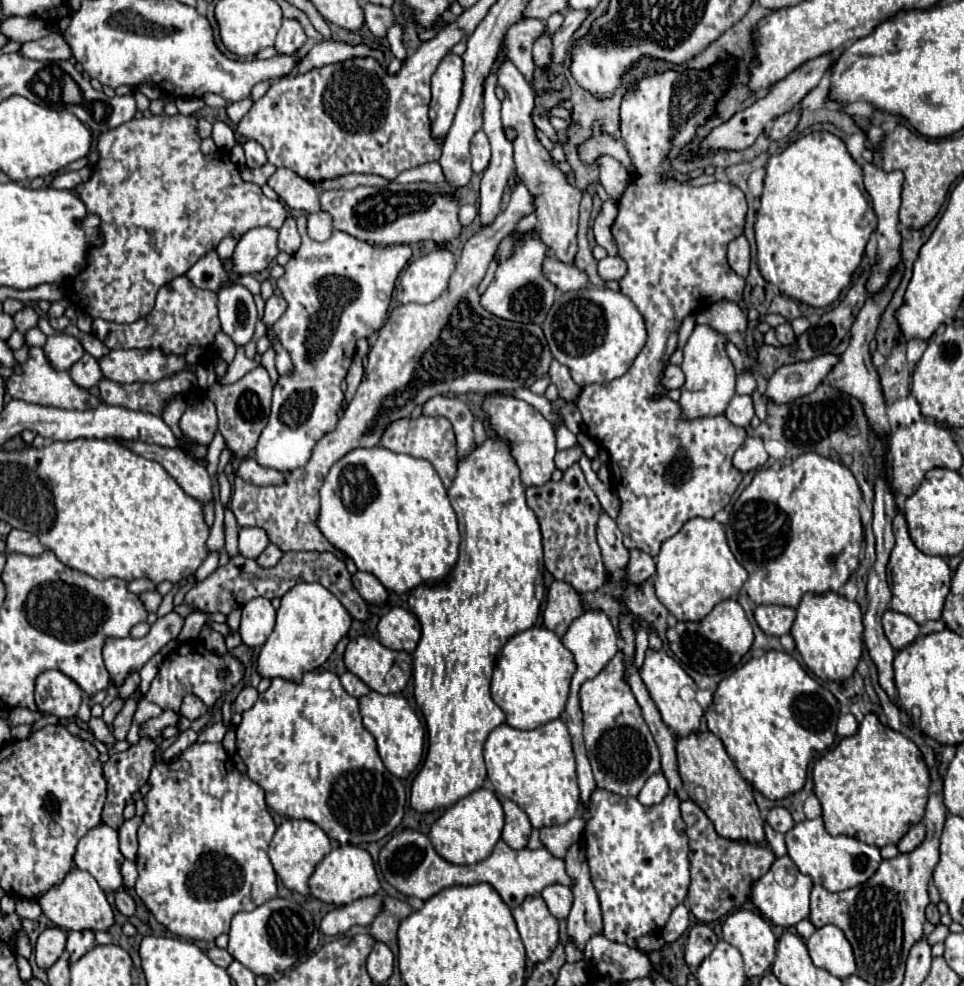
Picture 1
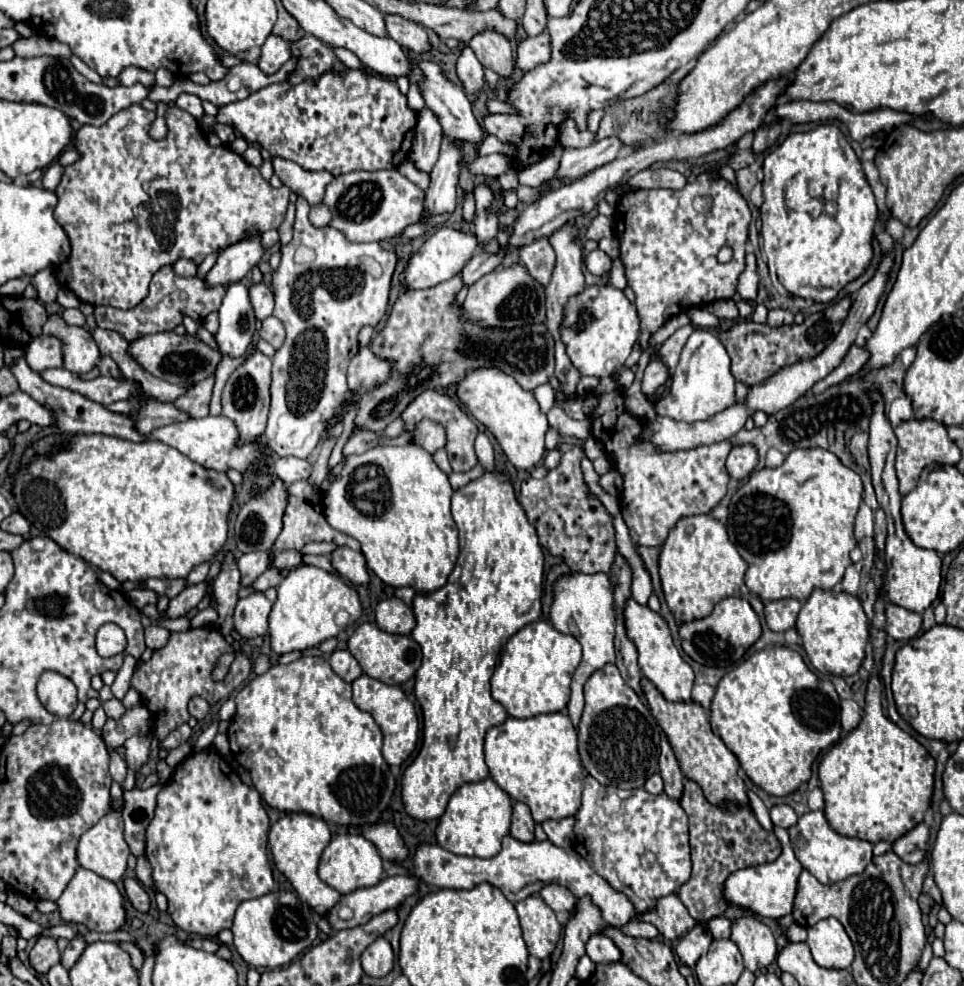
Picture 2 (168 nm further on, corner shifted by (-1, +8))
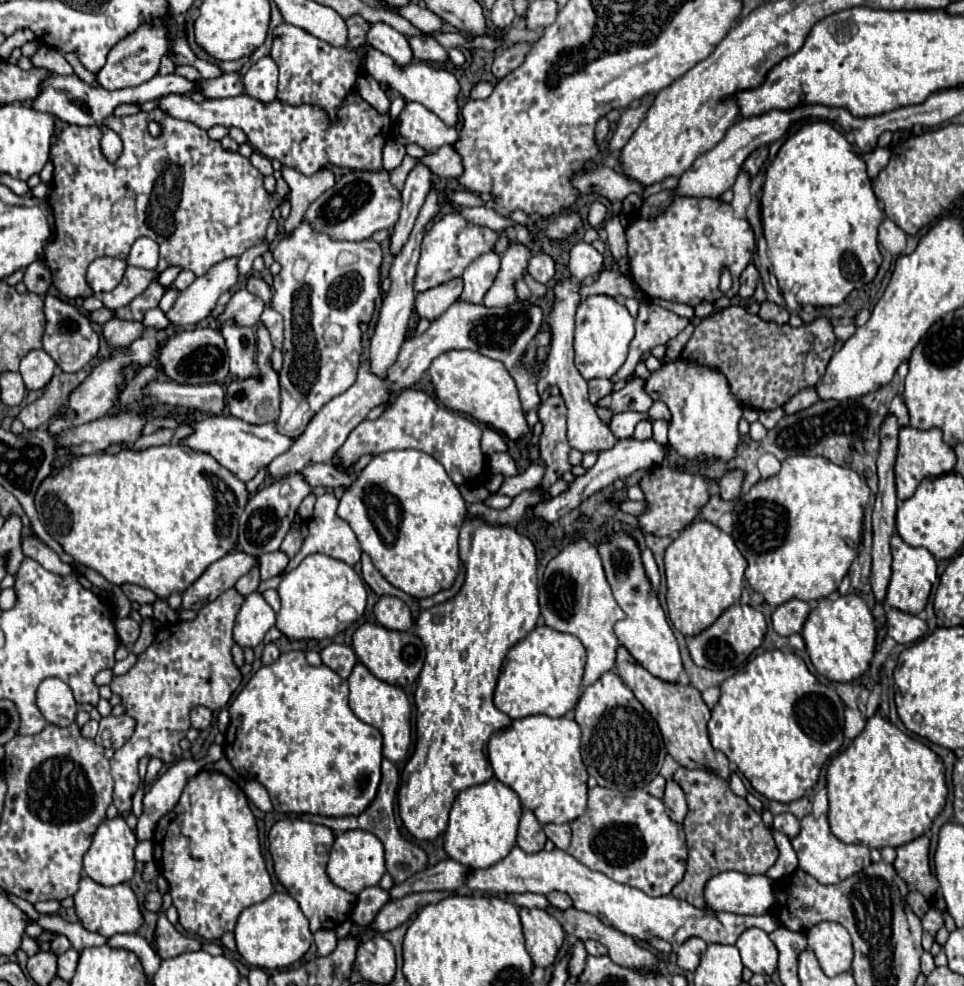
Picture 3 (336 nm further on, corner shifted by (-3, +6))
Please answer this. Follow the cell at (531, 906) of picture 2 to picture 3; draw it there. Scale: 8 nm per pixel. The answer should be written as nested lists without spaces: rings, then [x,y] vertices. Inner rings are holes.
[[[519,909],[527,953],[533,963],[539,967],[549,967],[555,963],[559,947],[563,945],[565,931],[555,917],[551,917],[543,909]]]

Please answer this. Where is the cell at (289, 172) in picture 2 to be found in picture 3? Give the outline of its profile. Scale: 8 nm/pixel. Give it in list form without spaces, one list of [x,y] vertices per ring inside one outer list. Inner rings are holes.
[[[283,167],[281,173],[291,189],[289,193],[291,215],[285,219],[285,233],[289,235],[301,223],[303,213],[307,211],[307,205],[311,205],[317,197],[321,197],[327,189],[335,185],[335,175],[329,169],[321,169],[319,173],[307,177],[291,167]]]

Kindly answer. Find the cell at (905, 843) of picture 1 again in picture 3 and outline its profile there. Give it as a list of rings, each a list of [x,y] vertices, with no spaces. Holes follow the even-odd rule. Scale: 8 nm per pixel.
[[[925,835],[897,847],[897,859],[893,867],[901,879],[921,891],[927,899],[939,889],[939,883],[929,869],[929,839]]]

